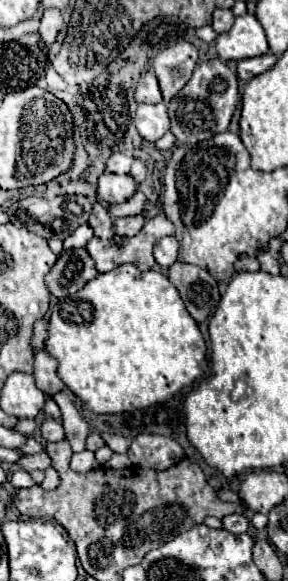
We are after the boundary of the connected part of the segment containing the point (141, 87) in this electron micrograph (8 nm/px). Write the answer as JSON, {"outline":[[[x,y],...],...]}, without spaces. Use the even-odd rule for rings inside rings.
{"outline":[[[147,70],[139,84],[137,84],[137,92],[135,92],[135,100],[137,102],[147,102],[147,104],[157,104],[161,102],[161,90],[157,84],[157,76],[153,74],[153,70]]]}

